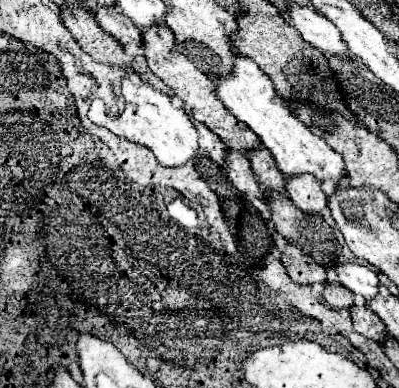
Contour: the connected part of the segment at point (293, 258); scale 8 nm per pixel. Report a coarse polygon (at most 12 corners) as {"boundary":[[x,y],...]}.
{"boundary":[[288,244],[282,262],[298,284],[324,284],[326,268]]}

